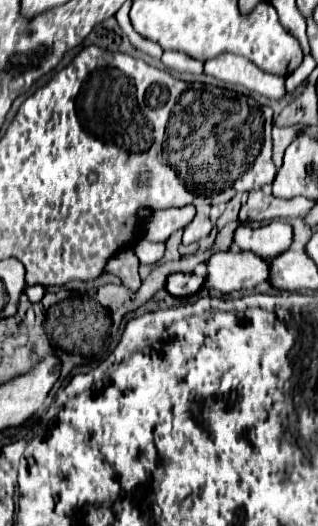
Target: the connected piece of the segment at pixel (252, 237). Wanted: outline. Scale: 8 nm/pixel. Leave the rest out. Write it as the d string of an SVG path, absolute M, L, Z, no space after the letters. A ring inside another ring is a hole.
M271 221L263 227L247 227L239 225L233 235L233 245L237 245L241 251L253 251L259 253L259 257L265 257L265 261L271 261L279 253L287 251L291 247L293 229L289 223Z

